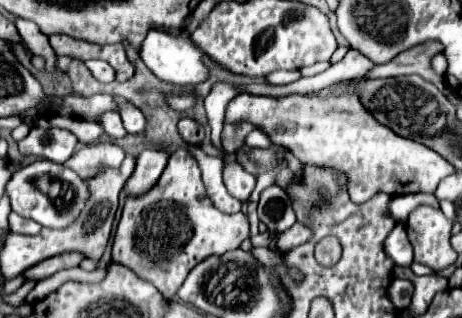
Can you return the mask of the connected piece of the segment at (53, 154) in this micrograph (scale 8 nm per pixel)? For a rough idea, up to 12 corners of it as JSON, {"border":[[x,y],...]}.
{"border":[[37,128],[19,142],[23,156],[63,164],[77,146],[75,134]]}

